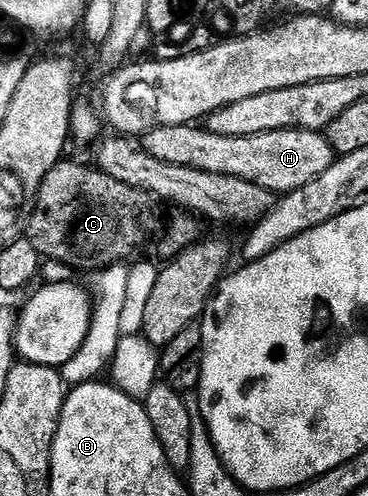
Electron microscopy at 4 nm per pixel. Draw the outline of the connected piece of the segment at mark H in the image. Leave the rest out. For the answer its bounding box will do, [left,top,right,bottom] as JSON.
[142,124,336,195]

